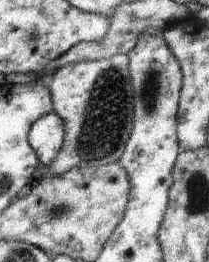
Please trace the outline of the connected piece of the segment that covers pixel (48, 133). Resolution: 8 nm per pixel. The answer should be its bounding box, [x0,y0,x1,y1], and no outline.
[28,112,65,166]

